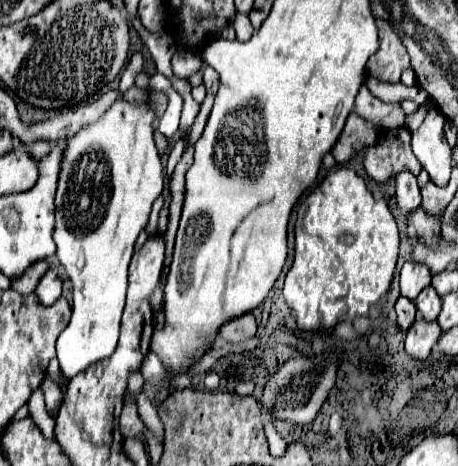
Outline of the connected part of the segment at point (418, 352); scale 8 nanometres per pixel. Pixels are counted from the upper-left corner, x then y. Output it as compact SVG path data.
M417 317L405 335L405 351L417 361L425 361L431 353L431 347L439 341L439 335L441 329L437 321L427 323Z

